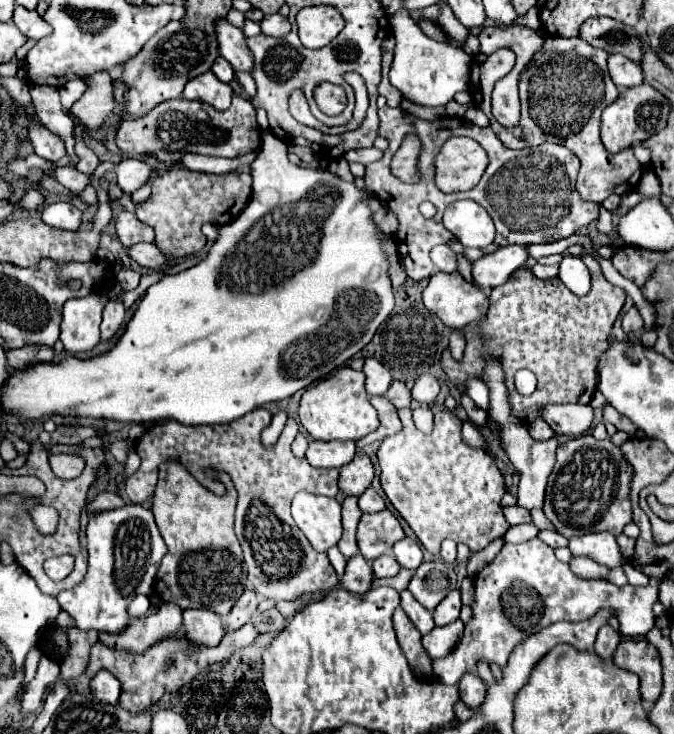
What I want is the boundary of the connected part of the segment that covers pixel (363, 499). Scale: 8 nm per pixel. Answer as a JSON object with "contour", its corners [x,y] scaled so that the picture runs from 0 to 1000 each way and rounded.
{"contour":[[[549,662],[543,670],[537,670],[537,673],[534,673],[531,687],[534,687],[537,698],[564,698],[564,695],[570,695],[570,692],[573,692],[570,681],[558,673],[558,668],[555,668],[552,662]]]}

